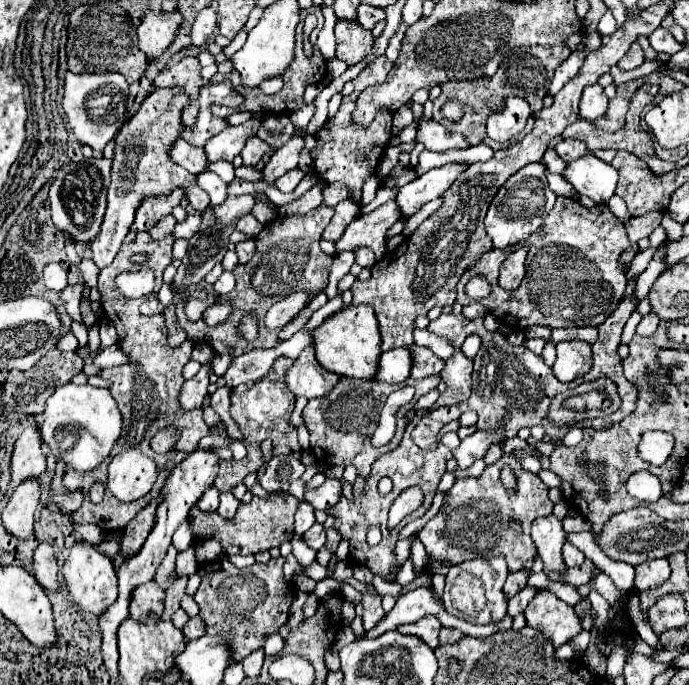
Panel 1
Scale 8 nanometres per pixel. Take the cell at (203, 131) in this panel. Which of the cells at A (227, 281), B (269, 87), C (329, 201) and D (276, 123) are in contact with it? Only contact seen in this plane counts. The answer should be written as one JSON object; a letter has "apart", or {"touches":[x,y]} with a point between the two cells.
{"A":"apart","B":"apart","C":"apart","D":"apart"}

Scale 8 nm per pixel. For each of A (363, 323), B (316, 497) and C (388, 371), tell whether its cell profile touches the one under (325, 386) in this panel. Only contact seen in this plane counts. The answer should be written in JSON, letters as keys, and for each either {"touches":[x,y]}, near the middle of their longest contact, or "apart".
{"A":{"touches":[321,365]},"B":"apart","C":"apart"}

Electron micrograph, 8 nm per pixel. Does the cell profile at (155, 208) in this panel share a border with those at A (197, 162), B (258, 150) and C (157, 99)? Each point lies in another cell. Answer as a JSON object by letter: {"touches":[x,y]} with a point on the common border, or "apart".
{"A":"apart","B":"apart","C":{"touches":[153,195]}}

